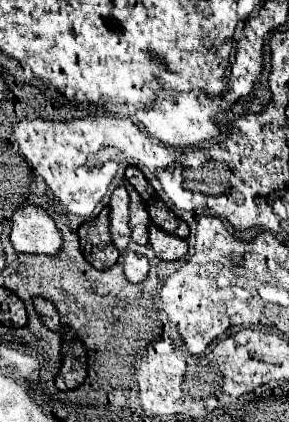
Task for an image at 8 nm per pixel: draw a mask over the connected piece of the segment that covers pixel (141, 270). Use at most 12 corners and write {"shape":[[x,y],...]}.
{"shape":[[127,251],[125,277],[139,283],[149,273],[149,259]]}

